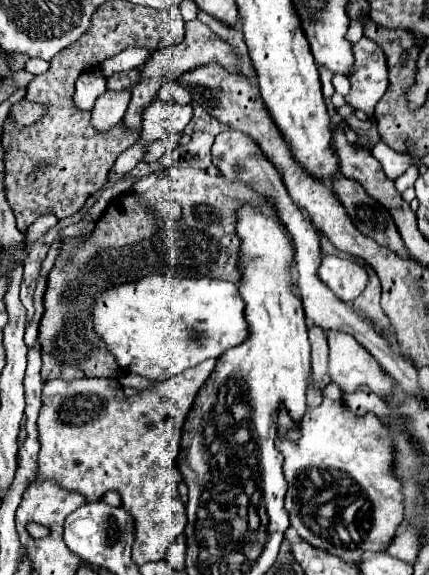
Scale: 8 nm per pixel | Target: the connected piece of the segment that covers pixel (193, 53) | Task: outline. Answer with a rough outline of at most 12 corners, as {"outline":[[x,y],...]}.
{"outline":[[199,20],[185,22],[177,46],[155,50],[141,68],[125,124],[139,128],[141,106],[197,66],[237,70],[231,46]]}

